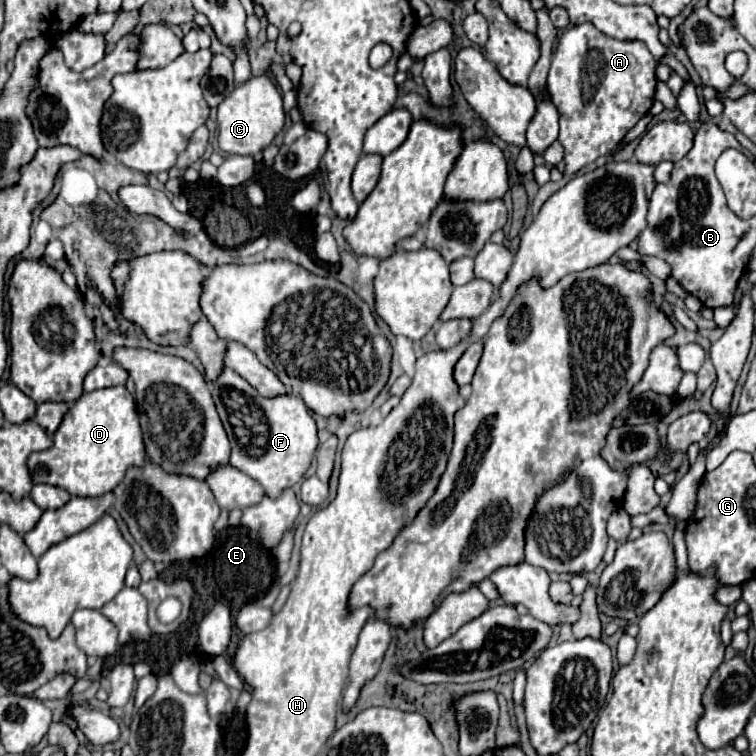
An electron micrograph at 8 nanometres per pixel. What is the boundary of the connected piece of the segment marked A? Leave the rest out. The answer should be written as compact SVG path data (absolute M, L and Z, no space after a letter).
M595 25L569 27L553 53L547 89L559 111L559 143L565 149L557 169L573 175L601 155L613 153L649 111L655 99L655 59L643 41L619 41L603 35Z

